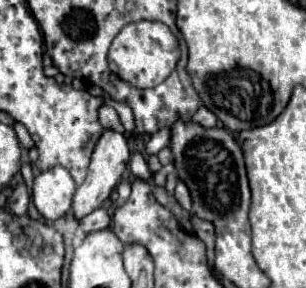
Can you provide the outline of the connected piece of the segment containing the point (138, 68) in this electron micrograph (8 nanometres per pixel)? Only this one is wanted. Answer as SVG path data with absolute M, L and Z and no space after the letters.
M149 21L129 23L127 27L123 27L121 33L113 39L107 53L109 69L119 79L131 83L137 89L147 89L163 83L175 69L177 61L179 61L179 43L175 35L163 23L149 23Z

